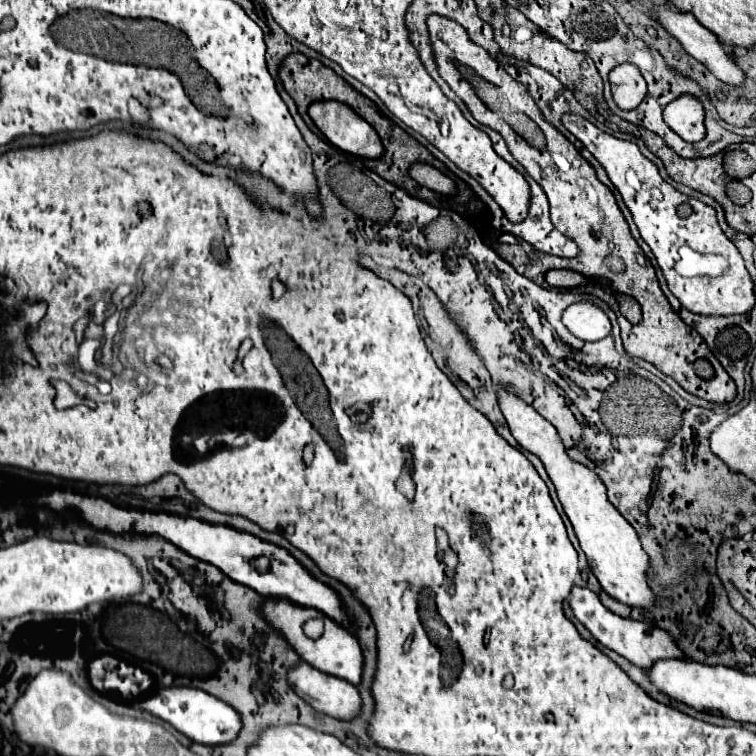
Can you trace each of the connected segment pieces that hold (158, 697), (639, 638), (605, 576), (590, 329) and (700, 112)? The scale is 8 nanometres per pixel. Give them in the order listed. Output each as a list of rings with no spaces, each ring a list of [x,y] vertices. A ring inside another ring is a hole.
[[[161,687],[153,695],[141,699],[137,703],[137,707],[171,723],[179,733],[183,733],[191,741],[203,743],[203,745],[225,745],[225,743],[233,741],[243,727],[241,715],[231,705],[223,703],[221,699],[209,695],[201,689],[193,689],[193,687]]]
[[[573,587],[571,589],[571,595],[569,595],[569,605],[571,605],[571,611],[573,615],[577,617],[577,621],[581,625],[587,627],[587,631],[601,643],[605,645],[607,649],[619,653],[621,657],[629,659],[633,665],[637,667],[649,667],[649,663],[655,663],[657,659],[671,659],[671,657],[683,657],[683,653],[677,649],[677,645],[673,643],[671,635],[665,633],[663,629],[659,627],[653,627],[653,625],[647,625],[643,621],[633,621],[633,619],[623,619],[623,617],[617,617],[615,613],[611,613],[603,603],[601,599],[585,589],[585,587]]]
[[[499,391],[499,405],[501,413],[507,419],[511,435],[517,439],[517,443],[523,449],[535,453],[543,461],[547,475],[557,489],[563,511],[569,517],[575,535],[579,539],[579,545],[587,555],[589,567],[597,577],[597,581],[601,583],[603,591],[629,607],[641,607],[645,611],[657,607],[659,601],[653,589],[649,587],[649,575],[647,575],[647,571],[651,569],[649,555],[643,551],[635,529],[607,501],[607,489],[601,483],[601,479],[585,465],[567,457],[555,427],[547,419],[543,419],[531,405],[525,405],[519,397],[507,391]]]
[[[589,301],[569,305],[563,313],[563,325],[583,341],[599,341],[611,335],[609,317]]]
[[[681,95],[681,99],[669,103],[663,111],[663,119],[681,139],[689,143],[705,137],[705,109],[699,99],[693,99],[693,95]]]

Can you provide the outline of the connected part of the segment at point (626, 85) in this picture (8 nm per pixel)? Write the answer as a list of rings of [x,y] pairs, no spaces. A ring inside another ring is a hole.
[[[621,63],[609,73],[611,93],[621,109],[635,109],[647,95],[647,83],[633,63]]]

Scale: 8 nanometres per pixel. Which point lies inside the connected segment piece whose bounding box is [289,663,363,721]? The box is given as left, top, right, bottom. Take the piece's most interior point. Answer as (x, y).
(331, 696)

